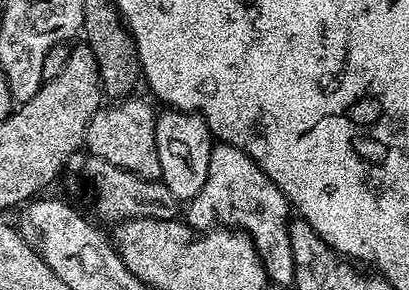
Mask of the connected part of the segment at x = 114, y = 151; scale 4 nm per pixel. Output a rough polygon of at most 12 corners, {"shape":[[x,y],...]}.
{"shape":[[145,100],[100,106],[90,154],[148,181],[160,178],[157,111]]}

